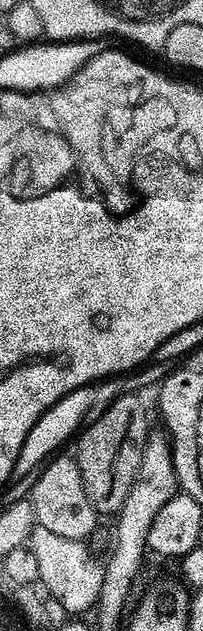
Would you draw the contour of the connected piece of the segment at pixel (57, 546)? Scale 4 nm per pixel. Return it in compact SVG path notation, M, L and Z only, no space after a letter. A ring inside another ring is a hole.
M35 526L30 531L28 546L40 566L38 578L49 599L60 602L60 606L64 606L68 614L84 614L82 612L97 603L106 570L103 561L97 560L86 549L87 545L83 541L60 538L60 534L52 534L52 530Z

